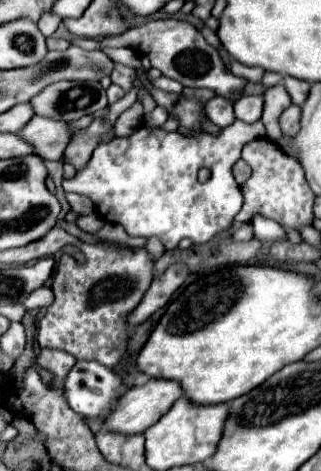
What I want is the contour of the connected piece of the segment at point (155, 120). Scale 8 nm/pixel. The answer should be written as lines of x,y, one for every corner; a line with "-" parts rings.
155,108
152,113
144,117
144,122
148,126
161,127
168,119
169,115
164,108

